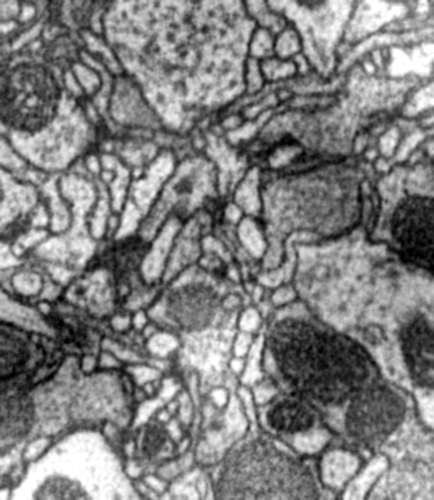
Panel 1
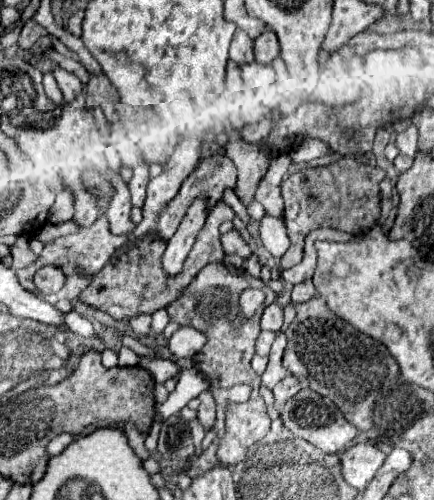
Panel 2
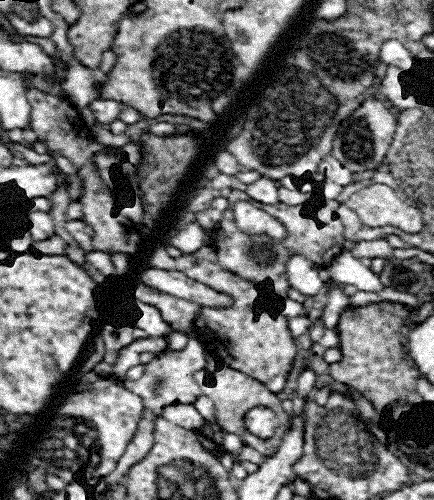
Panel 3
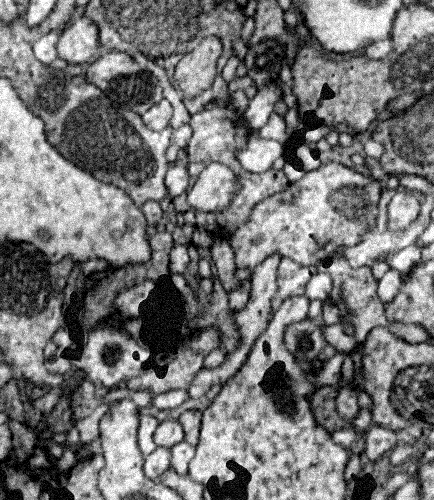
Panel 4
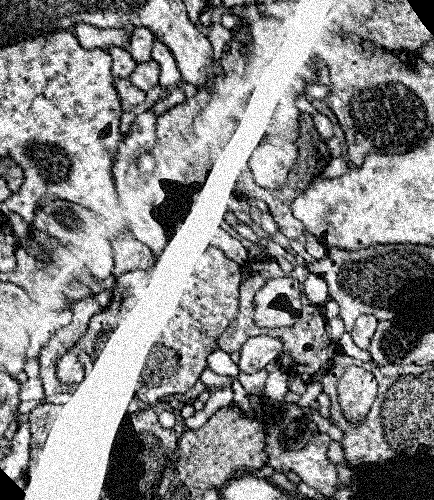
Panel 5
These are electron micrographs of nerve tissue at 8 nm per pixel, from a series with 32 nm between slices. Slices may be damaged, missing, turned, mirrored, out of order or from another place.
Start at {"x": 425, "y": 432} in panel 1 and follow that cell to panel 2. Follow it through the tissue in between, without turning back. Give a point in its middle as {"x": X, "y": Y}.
{"x": 356, "y": 372}

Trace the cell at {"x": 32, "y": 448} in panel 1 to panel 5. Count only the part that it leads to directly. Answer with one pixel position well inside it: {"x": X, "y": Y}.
{"x": 210, "y": 499}

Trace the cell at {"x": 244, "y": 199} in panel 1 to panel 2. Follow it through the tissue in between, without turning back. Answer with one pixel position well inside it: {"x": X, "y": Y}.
{"x": 268, "y": 194}

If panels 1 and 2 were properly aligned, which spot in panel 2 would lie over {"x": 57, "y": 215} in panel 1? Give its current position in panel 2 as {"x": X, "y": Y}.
{"x": 78, "y": 212}

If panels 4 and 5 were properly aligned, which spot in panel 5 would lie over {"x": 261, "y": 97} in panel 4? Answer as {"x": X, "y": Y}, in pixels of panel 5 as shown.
{"x": 280, "y": 399}

